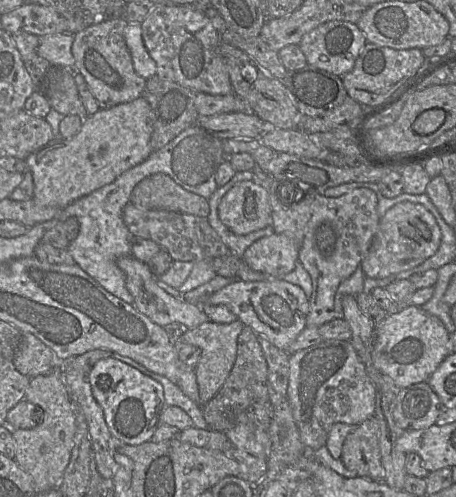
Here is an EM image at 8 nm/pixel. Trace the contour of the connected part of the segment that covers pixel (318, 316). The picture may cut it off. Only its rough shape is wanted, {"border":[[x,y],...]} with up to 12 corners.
{"border":[[314,194],[298,261],[312,294],[306,326],[368,253],[377,196]]}

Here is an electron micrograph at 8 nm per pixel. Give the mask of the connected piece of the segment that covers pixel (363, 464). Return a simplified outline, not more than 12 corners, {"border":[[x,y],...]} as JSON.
{"border":[[375,416],[345,438],[341,460],[357,476],[384,481]]}

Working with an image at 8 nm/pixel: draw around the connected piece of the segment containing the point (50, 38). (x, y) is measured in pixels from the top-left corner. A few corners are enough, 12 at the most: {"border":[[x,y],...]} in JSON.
{"border":[[74,34],[39,36],[36,53],[74,71]]}

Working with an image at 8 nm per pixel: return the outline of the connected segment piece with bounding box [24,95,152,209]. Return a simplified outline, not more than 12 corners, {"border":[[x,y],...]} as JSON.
{"border":[[142,95],[24,160],[32,199],[64,208],[152,153]]}

